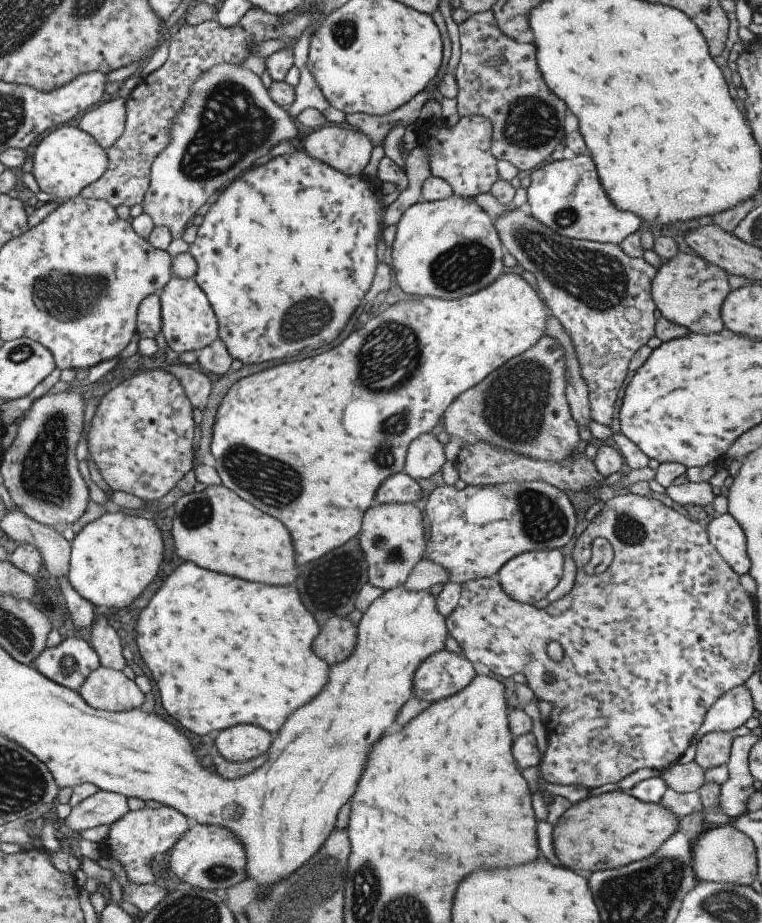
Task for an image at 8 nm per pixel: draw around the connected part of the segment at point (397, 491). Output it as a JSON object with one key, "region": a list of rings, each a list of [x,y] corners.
{"region":[[[404,473],[385,478],[375,491],[373,504],[415,504],[421,499],[421,488]]]}

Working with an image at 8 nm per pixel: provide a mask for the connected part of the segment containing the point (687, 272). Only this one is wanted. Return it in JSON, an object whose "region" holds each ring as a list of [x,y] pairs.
{"region":[[[677,252],[656,269],[651,282],[651,300],[665,320],[671,324],[687,328],[691,333],[719,334],[725,329],[721,322],[721,304],[727,298],[731,288],[727,282],[727,273],[700,256]]]}

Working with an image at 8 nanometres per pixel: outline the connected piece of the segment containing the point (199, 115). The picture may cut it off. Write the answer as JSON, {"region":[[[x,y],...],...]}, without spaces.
{"region":[[[217,64],[201,72],[187,89],[189,96],[169,124],[169,144],[151,163],[149,186],[140,205],[142,213],[151,218],[153,226],[165,226],[172,240],[181,239],[187,220],[195,215],[197,209],[223,190],[243,170],[253,166],[259,156],[269,152],[281,140],[293,140],[298,134],[289,113],[269,98],[260,77],[242,64]]]}

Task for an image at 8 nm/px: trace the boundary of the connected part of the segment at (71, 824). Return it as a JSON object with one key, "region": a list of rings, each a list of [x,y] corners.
{"region":[[[99,791],[75,806],[61,823],[67,834],[79,835],[80,832],[95,826],[110,826],[127,814],[127,798],[120,794]]]}

